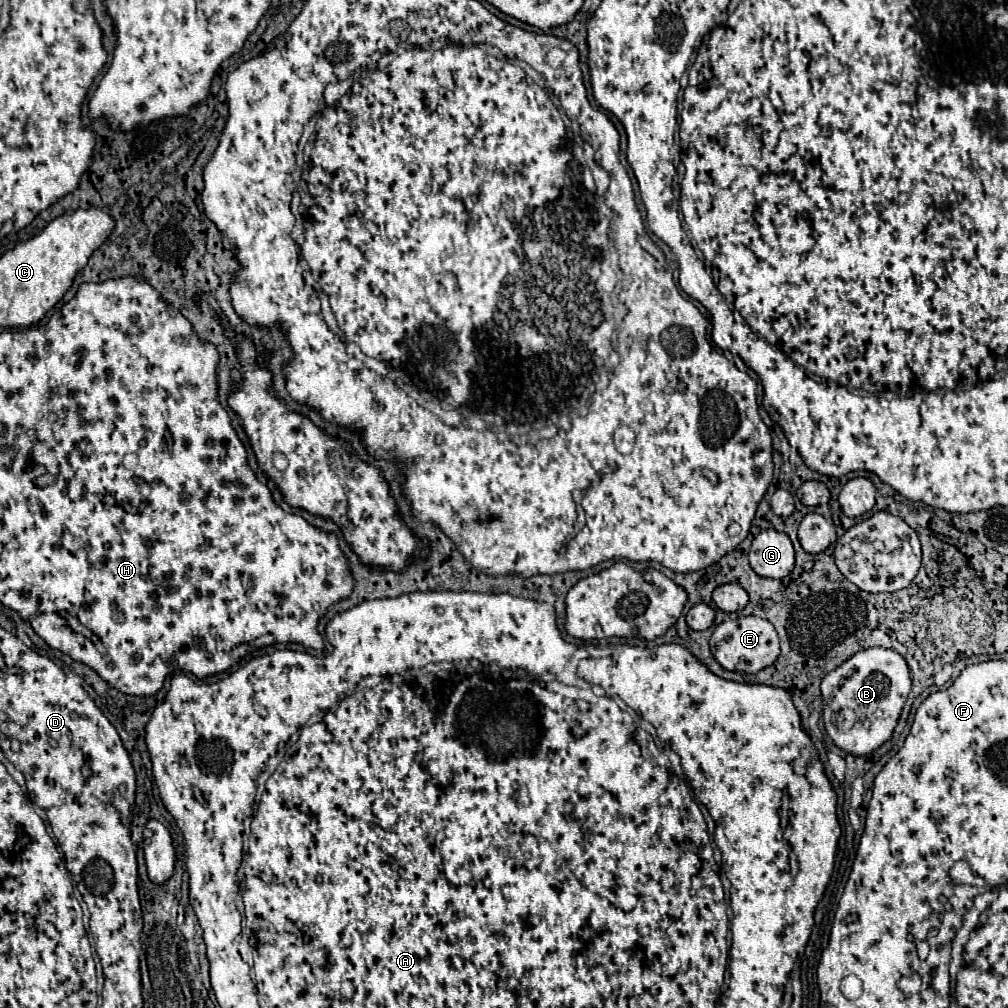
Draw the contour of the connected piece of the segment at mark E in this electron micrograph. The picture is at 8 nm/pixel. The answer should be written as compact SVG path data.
M741 616L719 624L709 640L709 646L725 670L735 670L739 662L747 662L747 674L757 674L759 670L771 666L779 656L777 632L769 620L759 616Z

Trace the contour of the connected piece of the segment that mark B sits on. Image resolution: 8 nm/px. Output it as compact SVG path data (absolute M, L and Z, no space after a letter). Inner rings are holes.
M861 650L853 654L847 662L843 662L839 668L829 672L821 682L825 730L841 750L851 752L855 756L871 754L893 736L909 692L909 668L895 650Z

